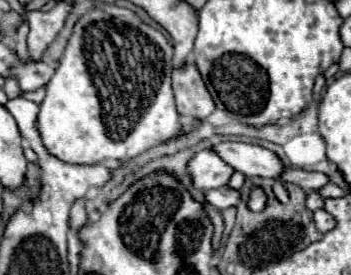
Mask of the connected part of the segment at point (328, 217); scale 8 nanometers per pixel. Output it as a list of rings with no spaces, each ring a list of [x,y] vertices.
[[[319,209],[319,211],[315,211],[315,225],[321,233],[327,233],[335,227],[335,217],[331,213],[327,213],[325,209]]]

